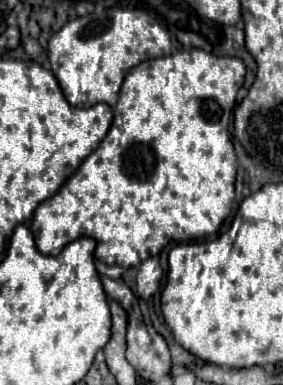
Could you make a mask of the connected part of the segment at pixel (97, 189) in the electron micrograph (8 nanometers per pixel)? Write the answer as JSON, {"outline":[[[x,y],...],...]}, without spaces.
{"outline":[[[197,48],[191,50],[191,52],[177,52],[175,56],[145,60],[139,66],[135,66],[125,76],[125,82],[123,82],[121,92],[119,92],[119,102],[113,110],[113,124],[111,124],[107,136],[103,138],[103,142],[97,146],[97,150],[93,150],[81,162],[77,172],[73,172],[73,176],[69,176],[69,180],[59,188],[57,194],[51,196],[49,200],[43,200],[37,206],[37,210],[33,212],[31,232],[33,232],[33,238],[35,238],[35,244],[37,244],[39,252],[49,254],[49,256],[57,256],[63,250],[63,246],[67,246],[71,240],[87,236],[87,238],[93,238],[97,242],[95,258],[99,262],[103,262],[107,266],[131,268],[131,266],[137,266],[143,260],[147,260],[147,254],[157,256],[163,250],[163,246],[167,246],[171,242],[191,242],[191,240],[201,240],[205,236],[215,234],[219,230],[219,226],[223,224],[223,220],[229,216],[235,198],[237,156],[235,156],[233,142],[229,138],[229,118],[233,114],[237,92],[243,86],[243,78],[245,78],[245,64],[239,58],[213,56],[213,54],[207,54],[207,52],[197,50]]]}

